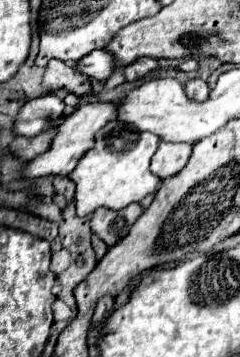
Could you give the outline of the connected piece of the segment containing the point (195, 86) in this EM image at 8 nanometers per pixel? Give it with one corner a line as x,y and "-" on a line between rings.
189,79
185,83
185,91
187,91
189,99
199,99
201,103
209,97
209,87
203,79

